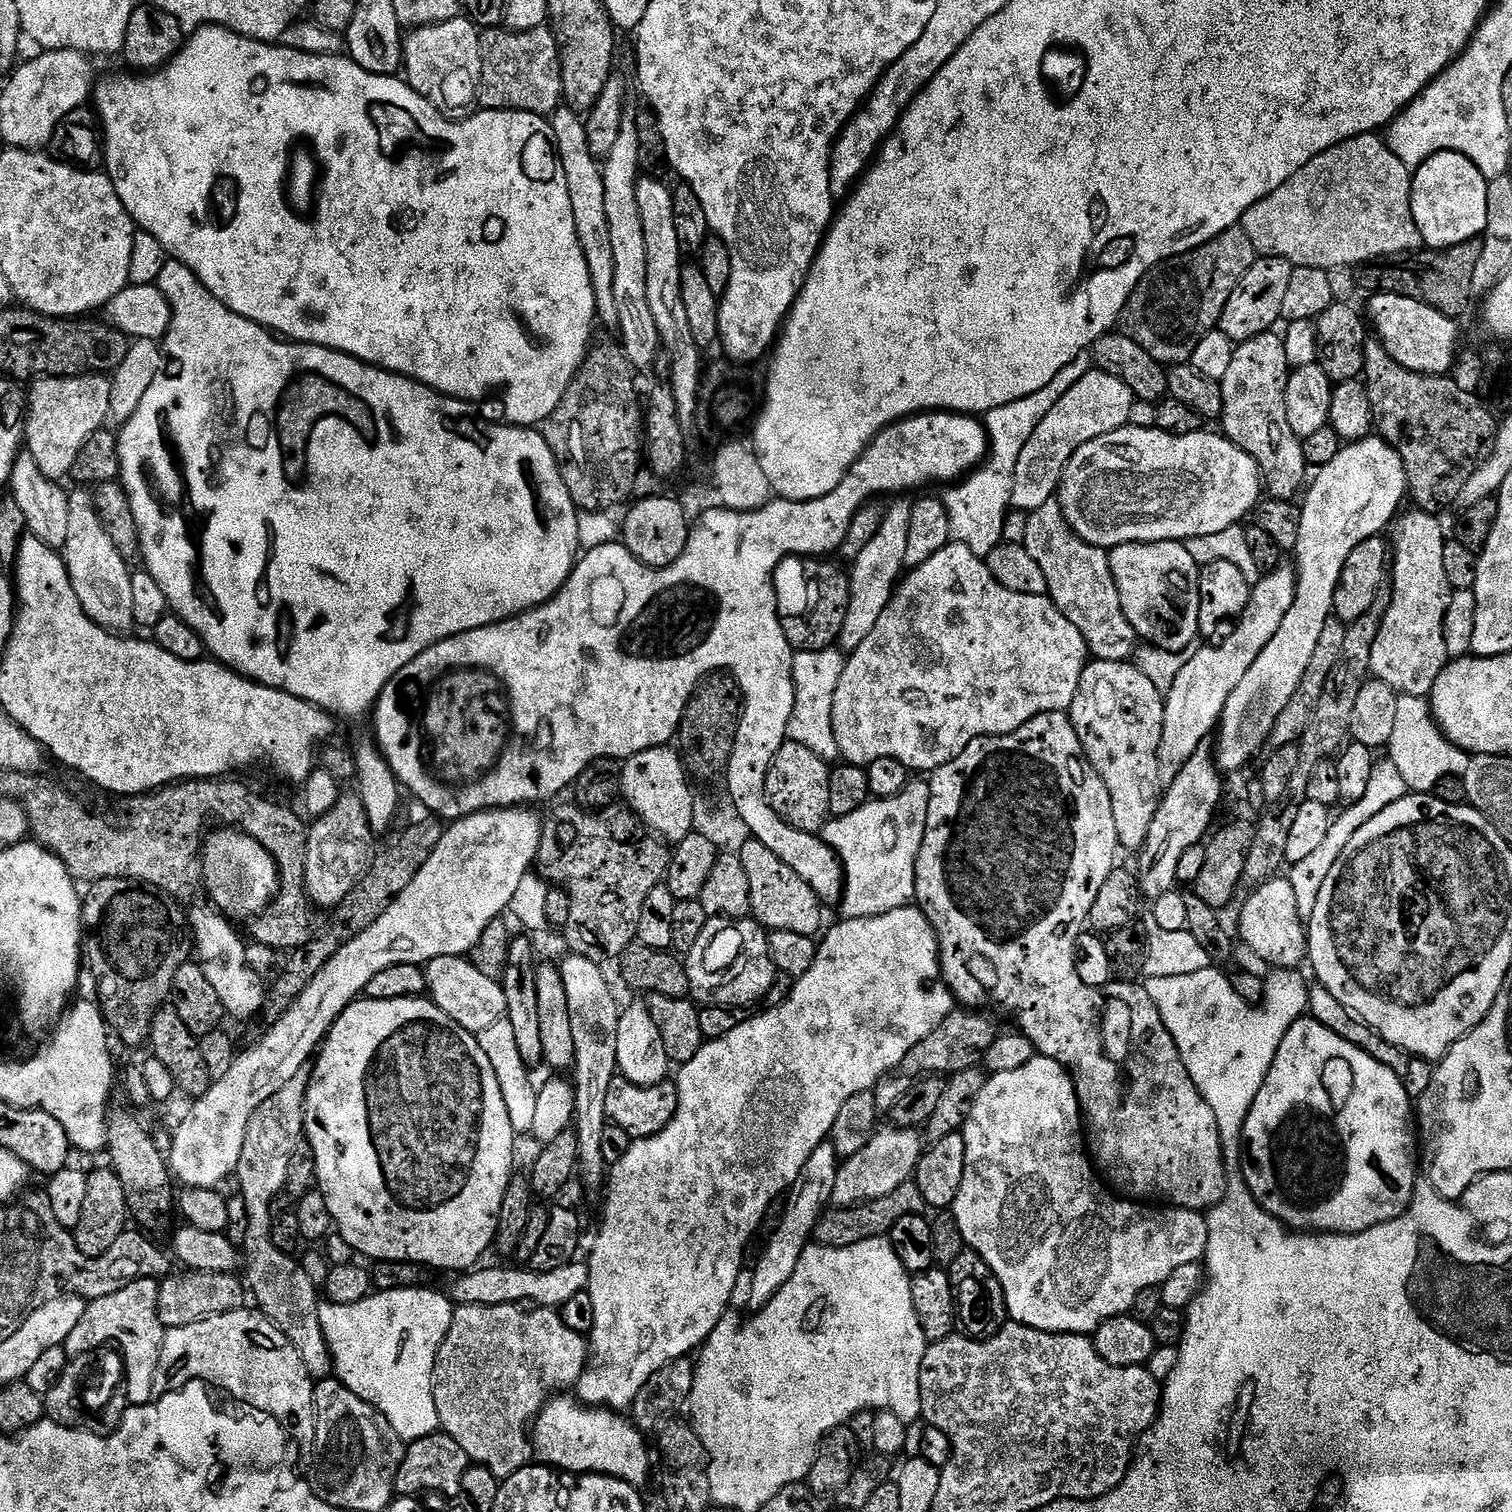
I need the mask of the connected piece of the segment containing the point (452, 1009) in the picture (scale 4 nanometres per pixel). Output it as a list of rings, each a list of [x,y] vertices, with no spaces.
[[[463,956],[434,958],[424,968],[424,982],[427,995],[440,1015],[451,1021],[457,1029],[465,1028],[460,1029],[465,1033],[483,1034],[505,1015],[506,997],[501,981],[482,974],[482,970],[478,970],[471,959]]]

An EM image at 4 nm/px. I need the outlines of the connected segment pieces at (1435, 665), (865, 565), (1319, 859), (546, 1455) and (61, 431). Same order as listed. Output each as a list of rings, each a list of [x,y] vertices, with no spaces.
[[[1405,511],[1394,524],[1396,541],[1390,544],[1392,601],[1387,601],[1380,617],[1380,626],[1376,629],[1368,655],[1368,666],[1371,675],[1379,683],[1392,688],[1393,692],[1427,697],[1438,674],[1449,661],[1444,645],[1444,615],[1448,609],[1450,589],[1446,568],[1442,566],[1446,535],[1433,513],[1411,511]]]
[[[900,498],[893,508],[889,507],[884,514],[882,527],[878,534],[870,538],[866,550],[858,554],[858,558],[850,566],[850,598],[848,599],[848,613],[844,619],[843,639],[859,642],[866,638],[870,630],[884,613],[885,606],[892,601],[892,594],[902,579],[906,568],[906,537],[910,535],[910,510],[912,504],[907,499]]]
[[[1383,760],[1383,762],[1377,761],[1374,765],[1374,768],[1371,772],[1370,783],[1368,783],[1368,788],[1366,794],[1364,794],[1362,800],[1358,801],[1355,805],[1347,807],[1342,813],[1341,817],[1338,816],[1332,823],[1331,830],[1327,832],[1327,838],[1325,842],[1322,842],[1322,845],[1318,846],[1317,850],[1314,850],[1309,857],[1304,858],[1302,862],[1291,865],[1291,868],[1288,873],[1288,879],[1291,884],[1291,888],[1294,890],[1295,900],[1298,902],[1299,916],[1303,920],[1313,916],[1314,912],[1314,902],[1317,901],[1318,891],[1322,890],[1322,885],[1326,882],[1327,875],[1330,874],[1331,867],[1334,866],[1338,858],[1341,857],[1342,851],[1346,848],[1350,839],[1353,838],[1354,834],[1358,832],[1372,818],[1375,814],[1380,813],[1388,805],[1392,805],[1393,802],[1398,801],[1401,797],[1407,795],[1408,789],[1407,786],[1402,780],[1402,776],[1398,773],[1398,769],[1394,766],[1389,760]]]
[[[560,1394],[548,1401],[534,1421],[530,1432],[530,1448],[541,1465],[561,1472],[577,1474],[599,1474],[617,1476],[628,1484],[643,1486],[648,1480],[648,1448],[644,1445],[645,1433],[641,1432],[631,1419],[622,1417],[612,1410],[590,1408],[580,1403],[579,1399],[568,1394]]]
[[[104,374],[49,376],[35,382],[26,396],[26,452],[47,480],[60,482],[69,475],[84,443],[105,427],[112,382]]]

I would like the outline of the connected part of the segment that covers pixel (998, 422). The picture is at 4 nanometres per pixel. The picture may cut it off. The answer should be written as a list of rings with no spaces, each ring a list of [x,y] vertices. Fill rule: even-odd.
[[[1091,355],[1079,356],[1070,366],[1058,370],[1054,382],[1042,386],[1034,394],[1022,398],[1018,402],[1010,402],[1006,406],[998,406],[990,410],[983,417],[982,423],[988,432],[990,451],[983,465],[971,473],[967,478],[945,487],[942,493],[944,509],[950,518],[952,540],[957,544],[965,544],[974,554],[986,558],[1002,543],[1004,523],[1008,520],[1008,512],[1012,505],[1012,491],[1014,490],[1014,472],[1018,466],[1018,454],[1022,454],[1022,446],[1030,442],[1030,434],[1038,430],[1038,422],[1054,410],[1058,398],[1074,386],[1093,367]]]

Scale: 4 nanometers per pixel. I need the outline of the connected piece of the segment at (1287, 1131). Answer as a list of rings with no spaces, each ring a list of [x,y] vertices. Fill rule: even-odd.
[[[1302,1018],[1298,1022],[1294,1022],[1294,1026],[1290,1026],[1290,1030],[1282,1038],[1282,1046],[1278,1046],[1278,1054],[1274,1058],[1274,1062],[1270,1066],[1270,1070],[1262,1082],[1262,1090],[1258,1090],[1258,1094],[1254,1098],[1254,1102],[1248,1111],[1248,1117],[1244,1123],[1242,1152],[1245,1152],[1245,1154],[1248,1155],[1244,1160],[1244,1173],[1242,1173],[1242,1179],[1244,1183],[1248,1185],[1248,1192],[1258,1202],[1258,1206],[1267,1216],[1272,1216],[1274,1219],[1280,1221],[1285,1228],[1303,1232],[1305,1234],[1339,1234],[1342,1236],[1349,1236],[1352,1232],[1365,1232],[1379,1224],[1385,1224],[1391,1220],[1396,1220],[1409,1208],[1416,1195],[1416,1186],[1418,1183],[1418,1136],[1414,1131],[1414,1104],[1406,1094],[1403,1079],[1397,1076],[1396,1072],[1390,1070],[1382,1062],[1375,1060],[1370,1053],[1363,1052],[1357,1044],[1352,1044],[1349,1040],[1343,1040],[1334,1030],[1330,1030],[1326,1025],[1320,1023],[1320,1021],[1315,1018]]]

